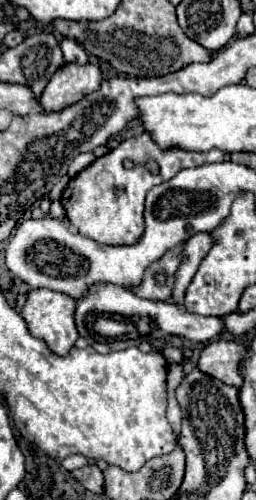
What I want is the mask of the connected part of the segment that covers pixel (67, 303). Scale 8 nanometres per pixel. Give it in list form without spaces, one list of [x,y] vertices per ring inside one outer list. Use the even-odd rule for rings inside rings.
[[[38,288],[38,290],[30,290],[28,292],[26,304],[22,308],[22,318],[24,318],[28,330],[30,330],[30,334],[34,338],[44,340],[46,346],[54,354],[66,356],[68,350],[74,346],[74,342],[78,338],[78,332],[76,332],[76,326],[74,326],[74,306],[76,306],[76,302],[68,294]]]

